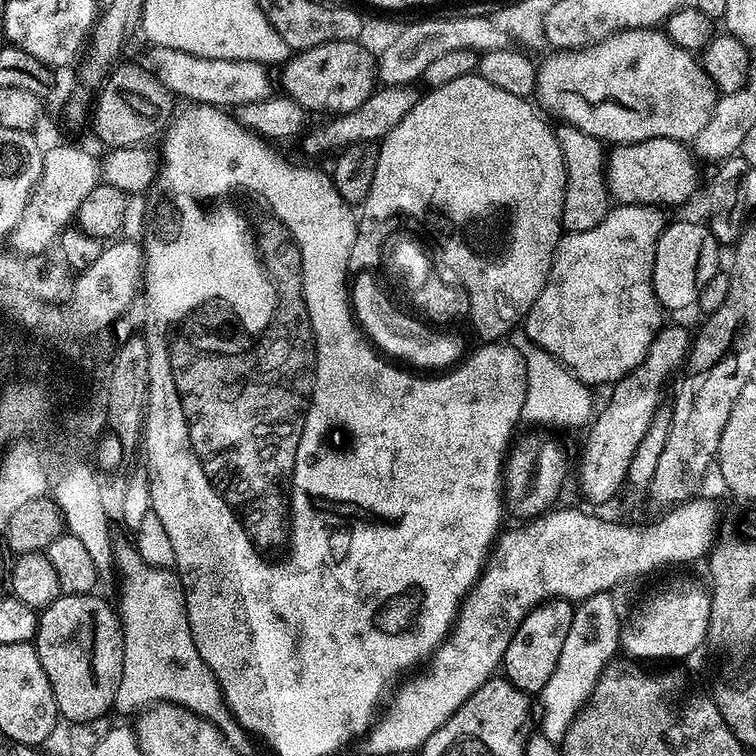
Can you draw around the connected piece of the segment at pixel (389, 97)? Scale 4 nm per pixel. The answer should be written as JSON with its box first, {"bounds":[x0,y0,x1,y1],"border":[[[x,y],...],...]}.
{"bounds":[302,87,418,156],"border":[[[381,87],[373,91],[370,98],[356,110],[333,115],[328,122],[322,122],[303,135],[302,146],[306,153],[314,156],[344,151],[350,145],[377,143],[382,140],[416,105],[418,94],[413,87]]]}

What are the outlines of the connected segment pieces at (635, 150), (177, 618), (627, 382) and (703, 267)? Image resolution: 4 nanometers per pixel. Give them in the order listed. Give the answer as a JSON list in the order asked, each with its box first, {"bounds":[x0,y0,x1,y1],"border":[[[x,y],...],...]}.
[{"bounds":[607,138,700,204],"border":[[[650,138],[633,144],[617,144],[607,153],[608,191],[620,204],[684,204],[696,192],[700,176],[696,164],[679,140]]]},{"bounds":[113,551,242,742],"border":[[[135,551],[128,552],[127,562],[123,564],[121,570],[120,567],[118,570],[120,579],[118,596],[121,596],[118,612],[123,620],[124,644],[122,682],[119,683],[115,695],[113,711],[124,716],[134,713],[137,715],[139,710],[159,703],[175,704],[209,721],[223,732],[229,741],[236,742],[236,739],[242,736],[242,730],[224,701],[216,675],[206,666],[204,659],[198,654],[198,648],[194,645],[186,614],[184,588],[181,586],[179,576],[171,569],[150,567]]]},{"bounds":[580,324,690,504],"border":[[[670,324],[661,327],[654,342],[650,342],[650,350],[646,350],[646,358],[642,358],[638,367],[611,385],[609,392],[612,393],[609,394],[604,409],[601,412],[599,409],[591,421],[592,430],[584,442],[584,457],[580,460],[580,488],[584,491],[585,498],[596,504],[614,499],[619,492],[621,495],[630,470],[630,458],[634,458],[638,442],[646,438],[650,422],[662,407],[663,400],[660,399],[664,396],[664,387],[675,374],[676,367],[679,364],[681,367],[688,359],[690,332],[688,336],[682,325]]]},{"bounds":[652,220,721,308],"border":[[[692,220],[669,223],[656,243],[652,266],[652,285],[661,308],[688,308],[691,304],[693,307],[700,299],[702,286],[706,286],[721,267],[720,251],[721,245],[707,223],[695,224]]]}]

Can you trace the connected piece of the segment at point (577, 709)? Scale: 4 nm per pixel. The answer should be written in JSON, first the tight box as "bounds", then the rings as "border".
{"bounds":[538,592,622,744],"border":[[[599,592],[575,605],[558,665],[555,666],[546,686],[538,693],[540,734],[557,744],[563,741],[573,721],[592,697],[601,674],[619,653],[622,616],[621,613],[618,614],[613,598],[614,596],[609,592]]]}

